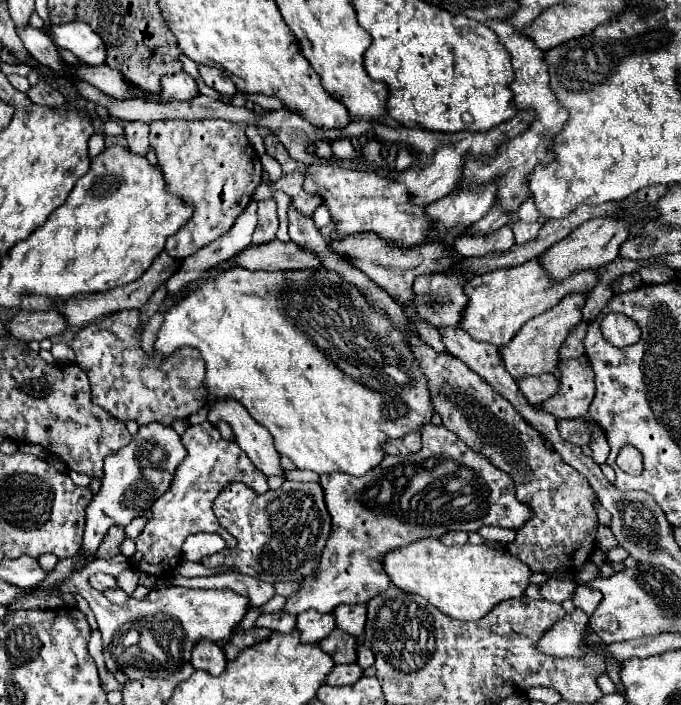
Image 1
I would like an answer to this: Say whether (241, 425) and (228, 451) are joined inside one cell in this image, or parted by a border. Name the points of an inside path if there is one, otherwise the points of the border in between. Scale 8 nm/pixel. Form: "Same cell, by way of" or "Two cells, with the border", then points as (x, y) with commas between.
Two cells, with the border (235, 441), (246, 452), (254, 466), (264, 472), (268, 478)

